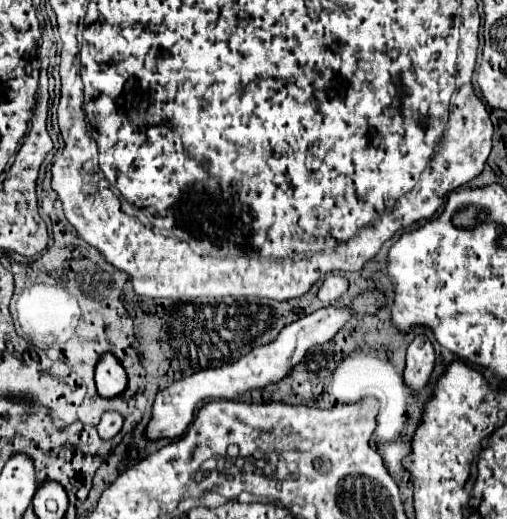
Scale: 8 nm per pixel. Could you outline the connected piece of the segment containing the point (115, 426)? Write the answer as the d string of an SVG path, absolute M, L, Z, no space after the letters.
M103 413L101 417L101 423L97 425L97 431L99 431L99 437L103 441L109 441L113 439L123 427L123 417L121 415L115 415L115 413Z

